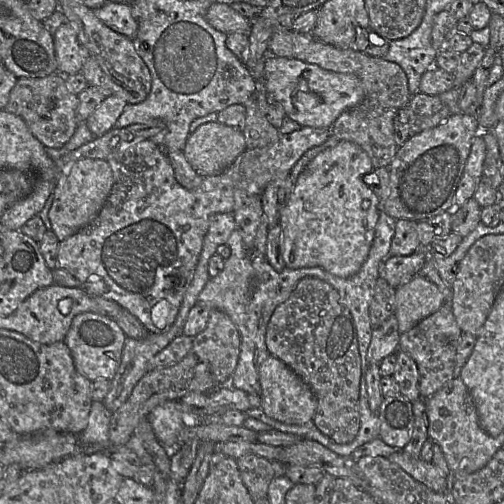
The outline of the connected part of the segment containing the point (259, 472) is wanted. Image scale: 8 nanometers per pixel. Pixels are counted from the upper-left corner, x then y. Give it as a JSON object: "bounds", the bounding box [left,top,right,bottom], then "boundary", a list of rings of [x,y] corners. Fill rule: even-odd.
{"bounds":[237,454,275,499],"boundary":[[[246,454],[237,463],[241,479],[253,499],[268,498],[269,484],[275,477],[272,462],[255,454]]]}

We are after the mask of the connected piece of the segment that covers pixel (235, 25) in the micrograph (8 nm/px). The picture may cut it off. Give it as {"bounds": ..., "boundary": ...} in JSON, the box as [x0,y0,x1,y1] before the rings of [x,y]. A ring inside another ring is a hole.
{"bounds":[205,1,252,35],"boundary":[[[228,1],[213,3],[205,17],[212,27],[225,34],[239,32],[250,35],[252,29],[252,21],[235,11]]]}

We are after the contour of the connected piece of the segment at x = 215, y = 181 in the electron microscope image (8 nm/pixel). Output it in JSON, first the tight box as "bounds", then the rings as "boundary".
{"bounds":[58,127,331,333],"boundary":[[[312,127],[282,134],[277,142],[269,146],[246,149],[223,172],[203,176],[202,183],[194,190],[184,188],[177,181],[167,153],[156,139],[147,139],[118,151],[106,160],[114,178],[106,203],[88,225],[60,242],[58,268],[73,275],[91,295],[113,300],[128,310],[149,333],[164,333],[174,323],[192,281],[210,218],[217,213],[233,214],[235,191],[238,189],[247,195],[261,197],[269,182],[288,177],[307,150],[322,145],[330,136],[331,129]]]}

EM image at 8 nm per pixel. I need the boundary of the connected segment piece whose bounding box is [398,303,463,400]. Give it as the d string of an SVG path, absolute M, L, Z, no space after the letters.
M444 303L435 313L400 334L398 350L408 354L417 364L422 399L427 400L455 378L456 352L462 333L455 320L451 303Z

